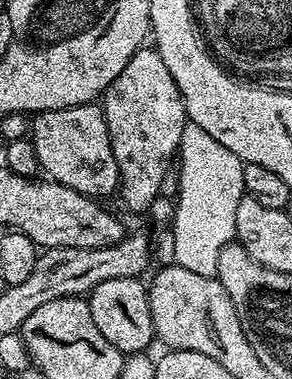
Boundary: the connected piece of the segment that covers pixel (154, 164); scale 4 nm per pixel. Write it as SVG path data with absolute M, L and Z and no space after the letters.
M155 48L137 50L135 56L127 60L127 68L105 89L103 109L121 177L119 199L127 209L144 215L163 194L161 185L169 174L169 165L173 166L178 157L180 136L187 121L179 88Z

